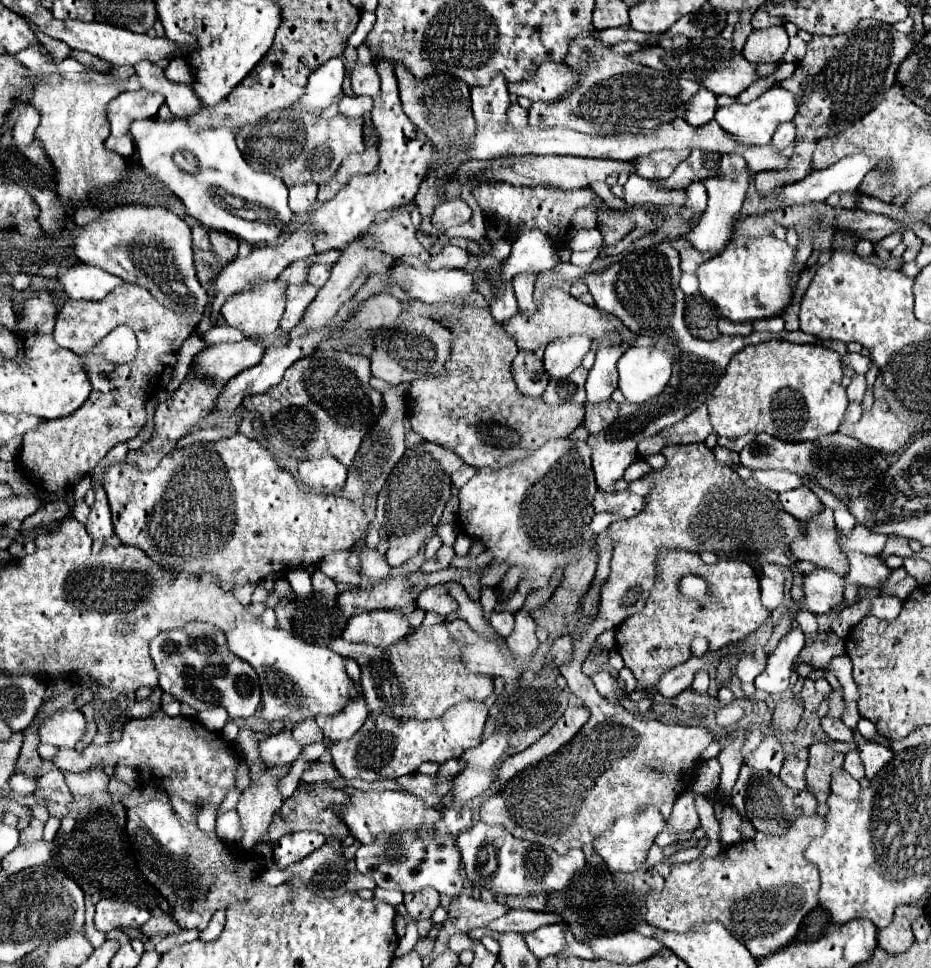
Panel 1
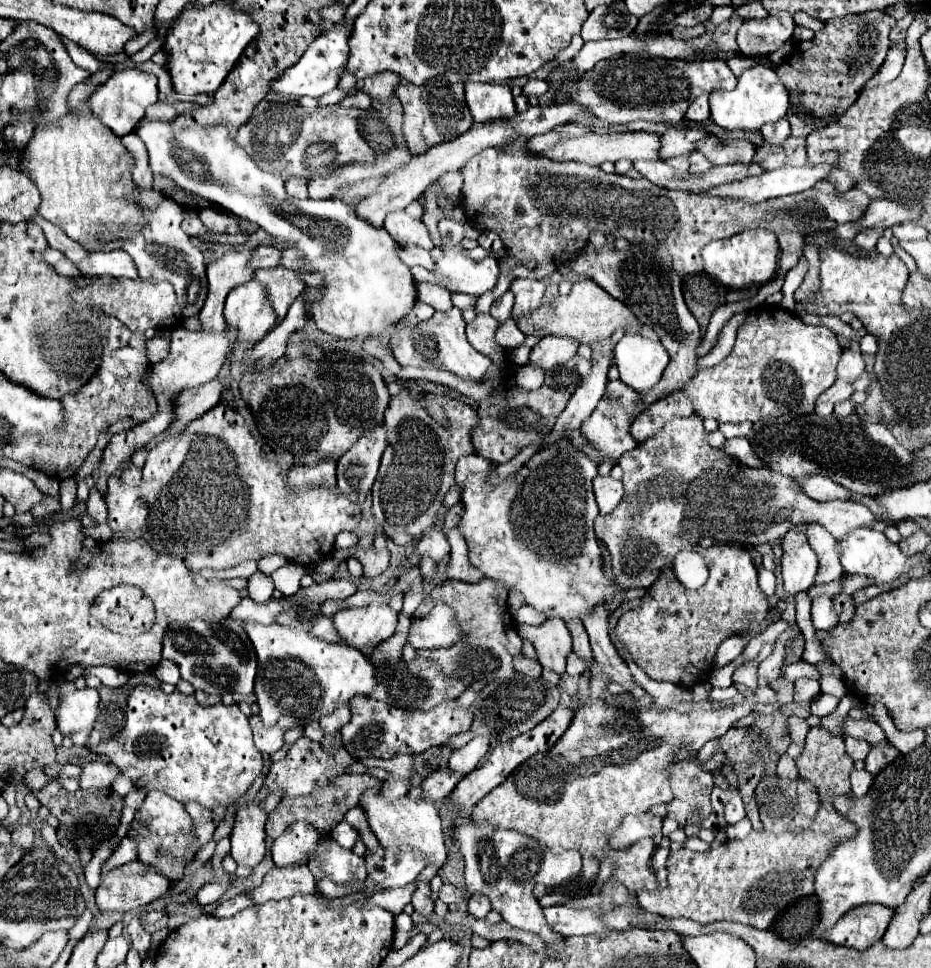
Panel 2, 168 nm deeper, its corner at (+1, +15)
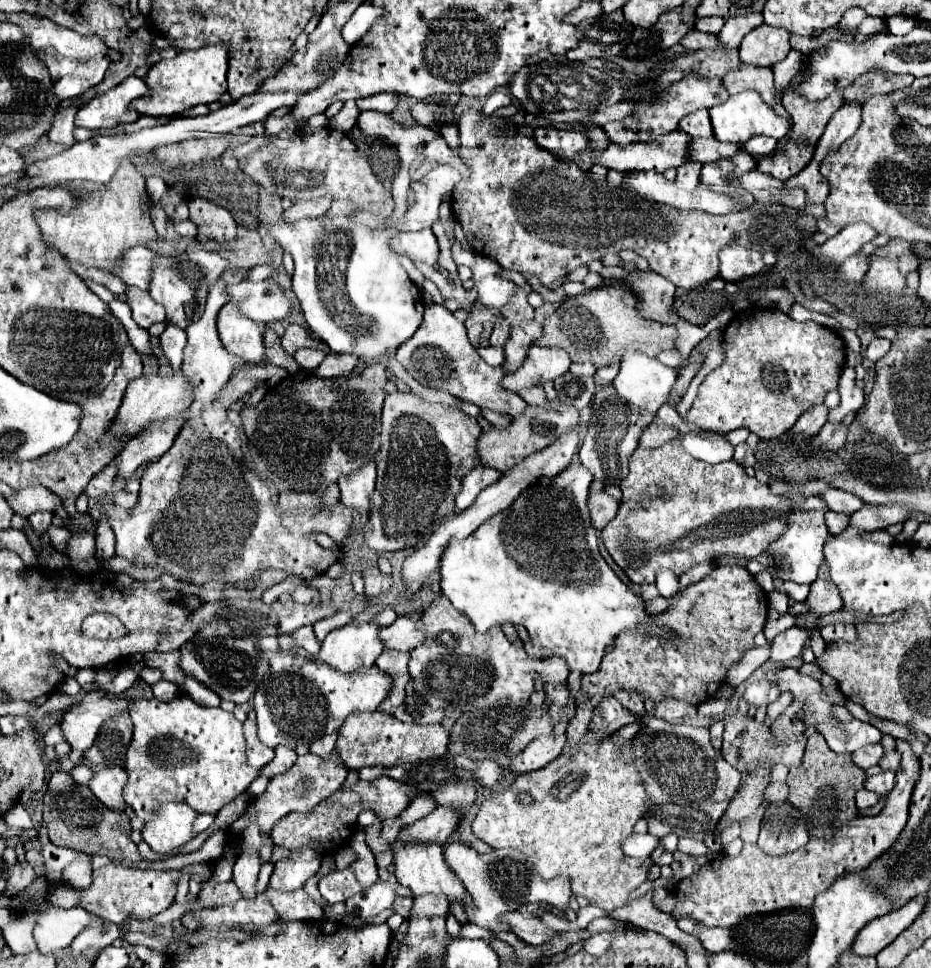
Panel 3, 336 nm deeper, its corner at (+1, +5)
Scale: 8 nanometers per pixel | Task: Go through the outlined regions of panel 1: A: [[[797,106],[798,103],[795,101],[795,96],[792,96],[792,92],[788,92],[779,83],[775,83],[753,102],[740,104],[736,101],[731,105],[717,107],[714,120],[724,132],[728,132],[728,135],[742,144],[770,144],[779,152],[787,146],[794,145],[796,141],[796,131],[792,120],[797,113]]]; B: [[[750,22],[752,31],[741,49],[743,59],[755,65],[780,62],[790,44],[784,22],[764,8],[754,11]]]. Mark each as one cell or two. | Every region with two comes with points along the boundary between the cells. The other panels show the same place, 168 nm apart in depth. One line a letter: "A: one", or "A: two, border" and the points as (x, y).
A: two, border (791, 122), (781, 123), (774, 130), (770, 143)
B: two, border (782, 25), (772, 25), (764, 29), (752, 29)

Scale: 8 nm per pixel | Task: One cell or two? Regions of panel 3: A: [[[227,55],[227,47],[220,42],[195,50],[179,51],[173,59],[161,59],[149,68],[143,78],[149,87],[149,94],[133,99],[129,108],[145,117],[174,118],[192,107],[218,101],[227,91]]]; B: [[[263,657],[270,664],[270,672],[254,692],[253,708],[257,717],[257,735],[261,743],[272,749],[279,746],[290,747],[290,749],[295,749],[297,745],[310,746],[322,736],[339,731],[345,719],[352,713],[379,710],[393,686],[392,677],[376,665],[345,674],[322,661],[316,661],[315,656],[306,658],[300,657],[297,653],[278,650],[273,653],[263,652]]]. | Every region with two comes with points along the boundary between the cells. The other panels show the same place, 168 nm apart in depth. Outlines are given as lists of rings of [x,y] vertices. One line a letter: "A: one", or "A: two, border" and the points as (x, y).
A: one
B: one

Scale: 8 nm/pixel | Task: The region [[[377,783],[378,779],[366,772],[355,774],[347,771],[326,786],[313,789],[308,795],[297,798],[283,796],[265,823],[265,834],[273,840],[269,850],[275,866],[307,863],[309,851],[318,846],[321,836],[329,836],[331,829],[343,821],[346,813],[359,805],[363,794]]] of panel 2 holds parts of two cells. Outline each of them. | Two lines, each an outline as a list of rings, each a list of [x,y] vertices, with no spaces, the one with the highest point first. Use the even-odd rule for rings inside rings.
[[[343,773],[338,778],[334,778],[332,782],[328,782],[326,786],[313,789],[313,792],[301,797],[283,796],[278,806],[271,812],[265,823],[265,834],[267,837],[276,839],[290,825],[298,821],[306,821],[312,824],[315,829],[320,832],[321,836],[329,836],[331,829],[343,821],[346,813],[356,805],[365,792],[376,786],[378,779],[374,776],[363,774]]]
[[[298,821],[290,825],[276,839],[271,848],[272,859],[277,867],[307,863],[308,853],[318,846],[321,835],[312,824]]]

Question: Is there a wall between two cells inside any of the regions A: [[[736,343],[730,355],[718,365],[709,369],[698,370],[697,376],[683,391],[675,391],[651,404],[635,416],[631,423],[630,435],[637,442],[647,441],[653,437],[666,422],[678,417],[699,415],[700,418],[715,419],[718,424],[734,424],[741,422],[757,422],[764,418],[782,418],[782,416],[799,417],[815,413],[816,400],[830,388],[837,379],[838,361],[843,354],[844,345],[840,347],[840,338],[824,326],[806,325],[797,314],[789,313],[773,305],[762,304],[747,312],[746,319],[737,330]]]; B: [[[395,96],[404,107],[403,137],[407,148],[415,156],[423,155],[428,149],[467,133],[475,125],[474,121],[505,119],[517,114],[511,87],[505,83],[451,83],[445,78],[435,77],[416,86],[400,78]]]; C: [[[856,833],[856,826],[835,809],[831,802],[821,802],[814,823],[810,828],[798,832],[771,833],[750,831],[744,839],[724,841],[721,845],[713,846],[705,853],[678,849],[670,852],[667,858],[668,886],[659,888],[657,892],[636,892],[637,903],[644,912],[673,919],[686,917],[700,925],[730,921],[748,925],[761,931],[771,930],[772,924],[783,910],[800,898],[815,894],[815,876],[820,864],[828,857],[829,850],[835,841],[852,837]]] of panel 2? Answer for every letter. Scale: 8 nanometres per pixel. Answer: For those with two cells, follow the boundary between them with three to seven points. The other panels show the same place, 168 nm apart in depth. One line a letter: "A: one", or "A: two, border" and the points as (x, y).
A: two, border (682, 391), (691, 400), (695, 414)
B: two, border (463, 83), (465, 103), (474, 120)
C: one

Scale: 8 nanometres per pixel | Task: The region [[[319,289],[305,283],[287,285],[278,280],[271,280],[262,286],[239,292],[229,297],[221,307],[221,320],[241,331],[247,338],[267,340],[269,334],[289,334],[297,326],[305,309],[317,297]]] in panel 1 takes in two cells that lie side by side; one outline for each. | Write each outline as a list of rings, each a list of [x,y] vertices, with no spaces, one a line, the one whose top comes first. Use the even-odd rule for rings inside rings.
[[[275,279],[262,286],[234,294],[221,307],[221,320],[241,331],[247,338],[267,340],[265,336],[273,332],[276,332],[275,335],[279,334],[280,320],[286,307],[284,289],[287,289],[287,284]]]
[[[305,283],[287,285],[284,289],[284,300],[286,300],[285,312],[280,320],[281,334],[289,334],[294,326],[297,326],[305,313],[305,309],[317,297],[319,289]]]

